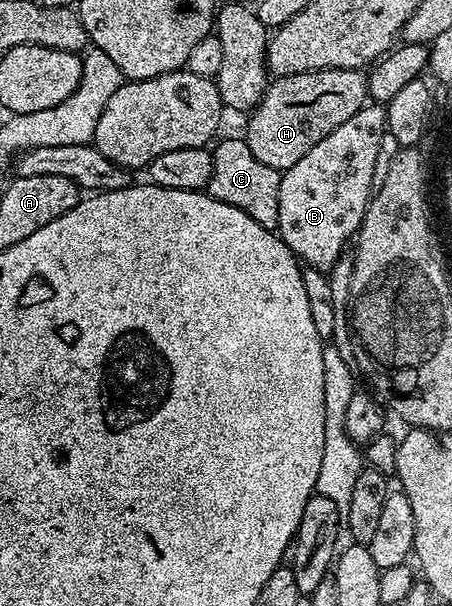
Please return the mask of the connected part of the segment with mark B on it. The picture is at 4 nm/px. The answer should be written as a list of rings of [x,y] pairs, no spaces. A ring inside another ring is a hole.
[[[368,103],[360,111],[356,111],[356,115],[352,115],[352,119],[348,119],[348,123],[336,127],[336,131],[332,131],[332,135],[326,136],[325,139],[320,139],[320,143],[316,143],[316,147],[312,147],[312,151],[308,151],[308,155],[304,155],[304,159],[300,159],[300,163],[292,163],[292,167],[282,173],[282,178],[280,179],[280,219],[278,220],[276,232],[281,237],[282,242],[294,252],[294,256],[298,258],[303,266],[329,271],[347,252],[346,244],[349,241],[351,244],[355,240],[358,228],[362,225],[362,220],[366,214],[366,209],[370,206],[372,171],[376,167],[376,155],[380,152],[380,139],[384,139],[387,131],[385,108],[378,103]]]

